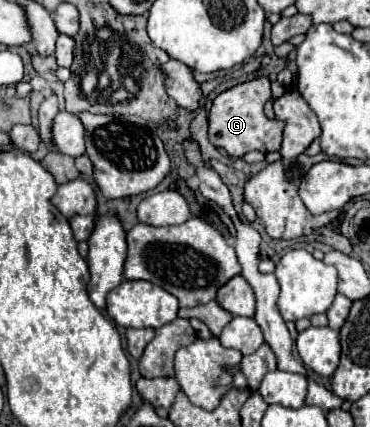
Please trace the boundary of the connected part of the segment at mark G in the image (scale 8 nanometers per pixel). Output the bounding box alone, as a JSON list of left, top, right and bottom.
[209,78,283,158]

